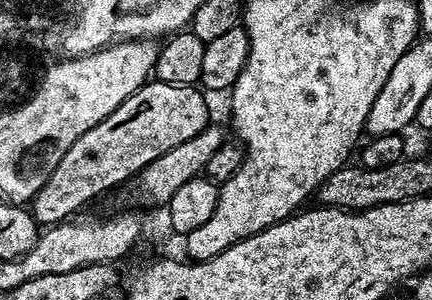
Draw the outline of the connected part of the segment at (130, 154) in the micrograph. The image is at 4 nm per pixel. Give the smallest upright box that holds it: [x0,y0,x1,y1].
[33,79,212,227]

